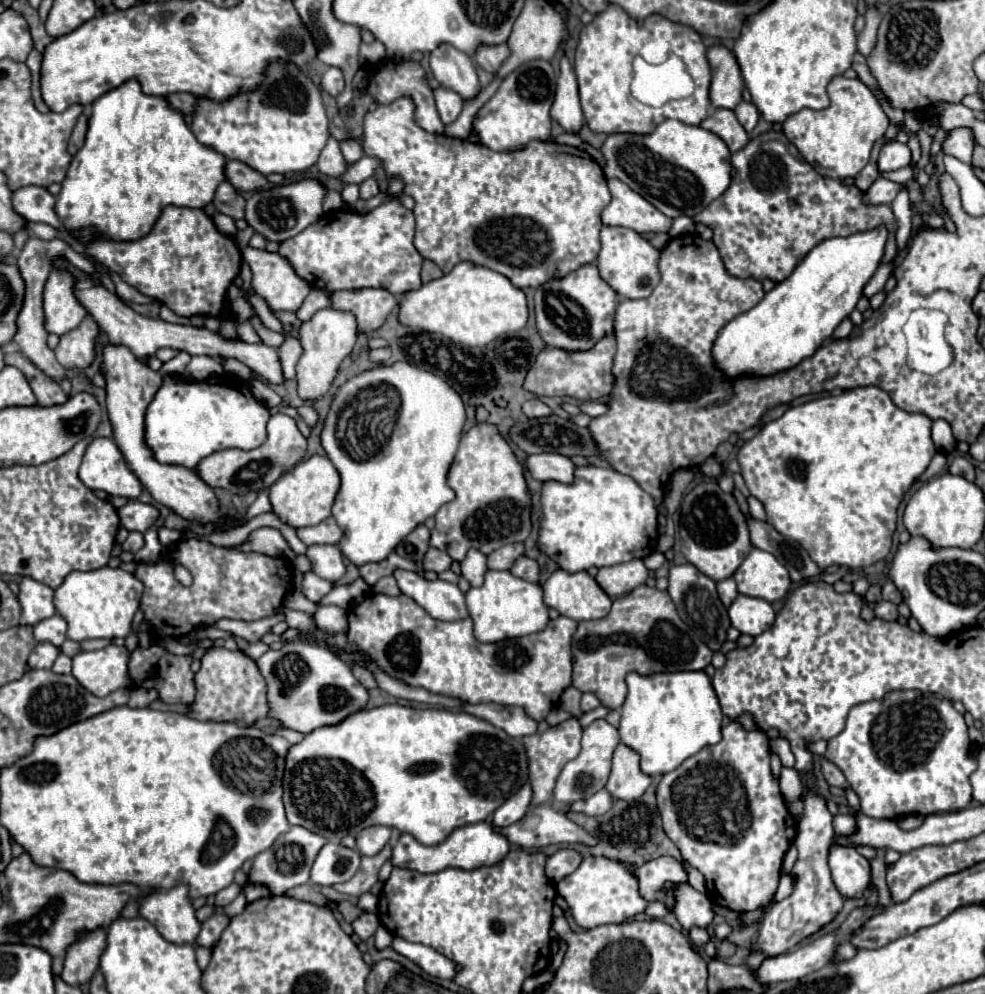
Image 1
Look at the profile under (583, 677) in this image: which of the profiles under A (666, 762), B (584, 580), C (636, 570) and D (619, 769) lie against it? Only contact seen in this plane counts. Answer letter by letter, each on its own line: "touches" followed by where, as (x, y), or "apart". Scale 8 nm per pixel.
A: touches (652, 674)
B: touches (599, 617)
C: touches (629, 591)
D: apart

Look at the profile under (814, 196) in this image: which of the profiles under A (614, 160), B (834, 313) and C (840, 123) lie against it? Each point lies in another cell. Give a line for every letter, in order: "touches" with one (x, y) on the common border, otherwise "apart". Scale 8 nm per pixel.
A: touches (721, 193)
B: touches (842, 236)
C: touches (806, 159)

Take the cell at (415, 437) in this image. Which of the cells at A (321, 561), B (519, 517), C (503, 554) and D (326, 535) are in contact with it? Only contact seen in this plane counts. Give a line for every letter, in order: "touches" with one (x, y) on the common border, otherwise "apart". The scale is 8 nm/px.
A: touches (342, 553)
B: touches (447, 475)
C: apart
D: touches (338, 527)

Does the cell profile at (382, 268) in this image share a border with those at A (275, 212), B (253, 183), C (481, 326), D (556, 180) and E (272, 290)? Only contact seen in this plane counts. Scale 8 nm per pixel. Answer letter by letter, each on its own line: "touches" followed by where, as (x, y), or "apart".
A: touches (303, 229)
B: apart
C: touches (410, 289)
D: touches (414, 235)
E: touches (294, 269)

